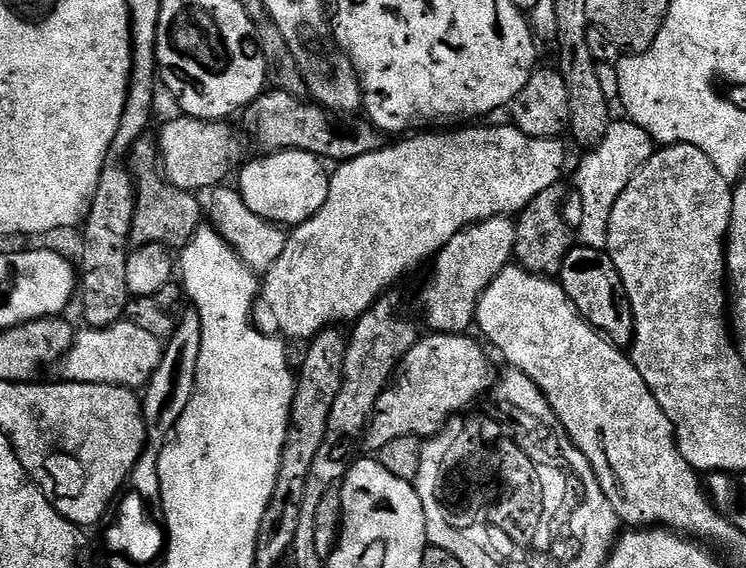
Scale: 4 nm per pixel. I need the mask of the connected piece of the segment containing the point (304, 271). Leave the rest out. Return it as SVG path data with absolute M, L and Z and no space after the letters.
M515 126L508 128L464 128L461 132L436 132L440 130L428 130L423 134L413 135L411 138L404 138L401 144L389 143L382 150L374 154L362 154L362 158L347 160L345 164L339 165L330 176L330 190L326 198L326 206L314 214L304 224L297 224L291 229L286 246L282 250L282 258L274 262L274 266L268 269L262 280L262 289L256 298L256 305L252 307L252 322L259 332L264 332L268 336L278 336L285 341L304 340L311 341L313 336L317 336L324 328L331 328L339 325L339 320L355 322L360 316L372 308L372 305L389 291L391 284L396 284L411 268L419 266L423 260L431 261L437 252L443 250L454 238L454 234L461 232L463 228L468 228L472 224L477 224L483 220L489 220L495 216L515 217L523 212L525 206L542 190L547 190L550 186L561 183L560 175L564 172L564 163L568 160L568 152L564 149L564 140L553 138L534 138L528 136Z

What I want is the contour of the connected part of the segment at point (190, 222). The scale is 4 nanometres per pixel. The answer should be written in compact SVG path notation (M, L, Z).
M144 135L130 150L130 167L138 185L136 213L132 223L132 244L163 244L169 250L177 250L200 228L200 204L193 193L176 188L164 179L158 167L158 144L151 135Z

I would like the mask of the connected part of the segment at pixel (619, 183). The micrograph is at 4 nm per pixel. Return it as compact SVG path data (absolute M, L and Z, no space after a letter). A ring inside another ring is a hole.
M620 118L613 123L612 128L606 134L606 138L599 147L591 149L588 156L580 164L576 172L576 192L580 195L580 228L578 224L578 240L586 248L603 248L608 246L608 231L610 230L610 214L614 214L614 202L628 188L628 184L638 174L638 170L652 157L654 141L642 126L638 126L633 120Z

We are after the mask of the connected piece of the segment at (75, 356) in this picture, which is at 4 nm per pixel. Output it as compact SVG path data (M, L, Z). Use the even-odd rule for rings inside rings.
M127 318L109 328L85 327L77 331L70 350L58 365L65 381L73 384L117 384L133 390L150 382L164 353L164 344L154 334L134 326Z

